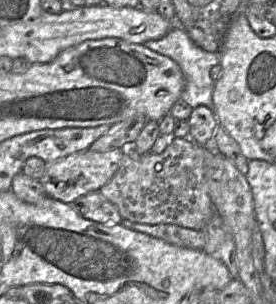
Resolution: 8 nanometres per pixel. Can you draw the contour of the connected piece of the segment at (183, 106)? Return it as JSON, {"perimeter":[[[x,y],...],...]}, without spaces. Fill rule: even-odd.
{"perimeter":[[[176,24],[164,37],[147,41],[144,46],[175,61],[184,75],[185,85],[181,99],[173,105],[170,112],[175,120],[188,120],[192,110],[201,105],[214,112],[213,91],[215,81],[211,78],[210,71],[214,66],[220,64],[219,52],[213,53],[201,49],[190,39],[186,30]]]}

